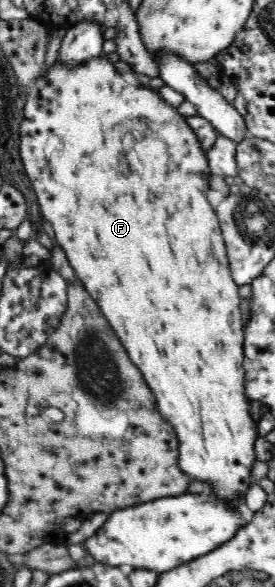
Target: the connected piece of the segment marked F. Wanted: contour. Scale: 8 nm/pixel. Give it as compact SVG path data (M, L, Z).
M105 54L100 56L95 56L91 60L85 60L83 64L77 64L77 66L65 66L62 62L57 61L48 69L47 73L44 76L39 76L39 78L33 81L33 84L27 90L26 93L26 103L24 107L23 121L21 121L20 126L20 136L19 136L19 154L21 161L23 161L23 166L25 167L25 173L27 177L31 180L33 185L33 190L38 198L38 203L42 212L42 216L50 223L55 231L55 239L57 239L57 245L65 252L69 264L72 266L77 280L85 287L85 290L94 298L96 303L99 305L103 316L106 318L110 327L113 329L113 332L117 335L117 338L123 343L129 358L135 363L135 366L141 370L143 374L143 379L145 383L149 385L152 395L155 397L156 407L159 411L159 414L175 429L177 440L178 440L178 459L176 460L176 466L179 467L179 470L183 474L186 474L192 481L203 482L207 484L208 488L205 488L205 492L211 492L220 500L223 500L226 503L226 506L240 506L243 509L246 509L245 503L242 504L247 496L247 490L251 486L253 480L253 474L251 474L251 468L253 468L253 462L257 462L257 454L255 453L255 442L259 440L259 433L257 433L257 422L251 417L251 412L249 407L251 406L251 400L247 398L245 390L246 375L245 369L243 369L243 338L245 338L245 326L241 321L241 299L242 296L239 292L239 285L233 280L233 277L230 273L230 266L228 263L227 249L225 247L225 242L223 241L223 236L220 230L220 222L216 211L211 209L209 201L207 201L207 192L210 188L209 183L207 183L210 177L210 167L208 164L208 152L201 148L201 143L199 139L191 130L191 127L187 125L187 120L180 116L176 108L169 106L167 102L163 101L159 97L158 89L153 89L150 86L141 86L136 83L128 83L125 81L125 78L122 77L121 72L117 71L113 66L113 62L108 61L105 58Z

